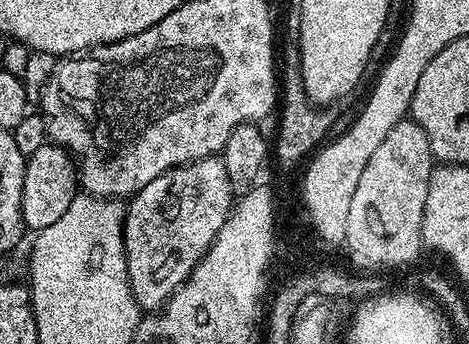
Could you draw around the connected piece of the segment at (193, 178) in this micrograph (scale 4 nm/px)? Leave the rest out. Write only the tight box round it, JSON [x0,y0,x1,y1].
[122,156,235,311]

